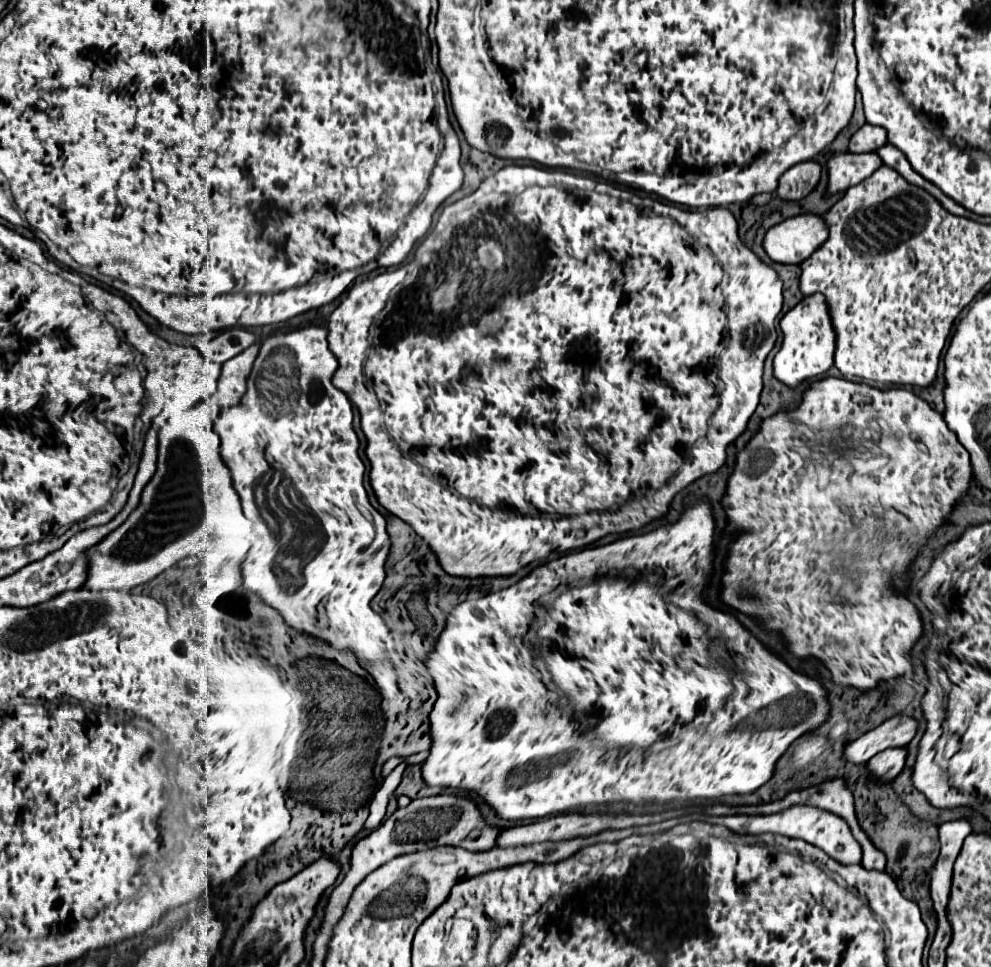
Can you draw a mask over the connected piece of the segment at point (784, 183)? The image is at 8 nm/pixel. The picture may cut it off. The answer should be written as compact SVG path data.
M804 161L790 167L778 181L776 197L786 201L798 201L806 197L820 181L820 165L816 161Z

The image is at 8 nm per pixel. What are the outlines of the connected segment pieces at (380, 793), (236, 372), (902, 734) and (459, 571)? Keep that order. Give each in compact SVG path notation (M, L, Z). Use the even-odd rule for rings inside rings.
M404 763L398 765L398 767L384 779L382 787L374 793L374 797L372 797L370 805L368 805L368 809L370 809L370 815L368 815L368 821L366 821L366 827L368 827L368 829L376 829L376 827L382 823L382 819L384 819L384 815L386 815L388 799L390 799L390 795L394 793L394 789L398 787L398 781L400 781L404 769L406 769Z
M254 343L246 351L224 363L216 393L218 405L236 405L242 399L242 395L246 393L246 379L250 375L256 355L258 355L258 343Z
M904 715L892 717L890 721L884 721L882 725L864 733L862 737L850 741L844 747L842 759L862 765L884 749L904 747L914 737L914 733L916 733L916 721L912 717L904 717Z
M506 165L496 175L484 179L472 195L442 209L436 229L426 233L410 263L366 279L344 295L328 319L328 345L340 363L334 385L348 393L362 417L362 431L368 439L370 485L380 505L410 523L434 549L450 575L494 577L514 575L520 567L544 559L554 551L580 549L608 533L638 529L662 517L680 489L702 475L718 471L726 461L726 447L744 433L758 405L762 367L776 343L774 321L780 309L782 281L772 267L762 263L740 241L738 223L728 209L684 211L668 203L638 197L630 189L600 183L592 177L544 171L534 165ZM372 317L372 345L364 365L366 335ZM416 379L418 385L422 385L422 393L416 393ZM390 405L392 411L406 409L406 413L382 413L390 411L386 409ZM634 497L636 503L628 503L628 509L616 509L622 501Z

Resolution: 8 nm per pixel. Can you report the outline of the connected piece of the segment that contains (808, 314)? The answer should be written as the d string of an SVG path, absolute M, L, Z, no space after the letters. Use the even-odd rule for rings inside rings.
M822 295L804 297L794 309L790 309L782 321L782 347L774 357L774 377L786 387L796 389L802 381L826 373L834 365L834 329L830 325L830 315Z

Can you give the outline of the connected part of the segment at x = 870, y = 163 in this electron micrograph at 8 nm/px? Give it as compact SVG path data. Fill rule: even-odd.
M840 153L830 157L826 161L826 171L828 171L826 195L834 195L850 189L852 185L870 177L880 165L882 159L876 153L862 153L862 155Z

